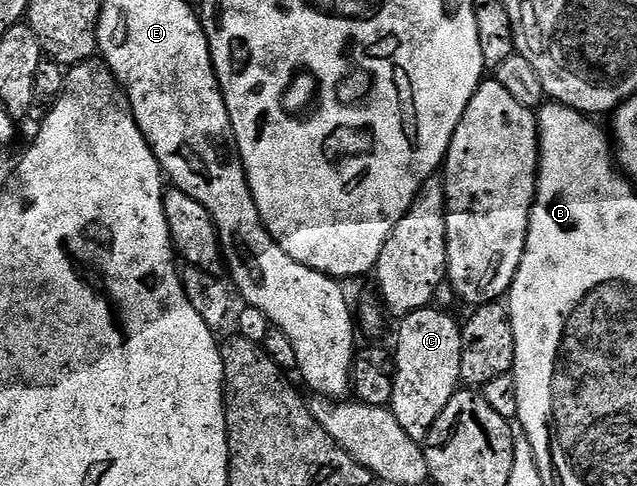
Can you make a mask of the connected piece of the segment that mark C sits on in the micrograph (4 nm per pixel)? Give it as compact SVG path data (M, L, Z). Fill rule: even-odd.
M437 306L422 307L411 315L405 316L398 327L398 348L392 351L394 361L394 388L390 410L394 412L396 421L400 421L400 429L412 437L412 441L422 443L428 437L436 417L444 413L444 405L452 401L452 397L460 389L462 374L460 373L460 353L462 352L462 329L459 320L454 320L446 311L437 311Z

